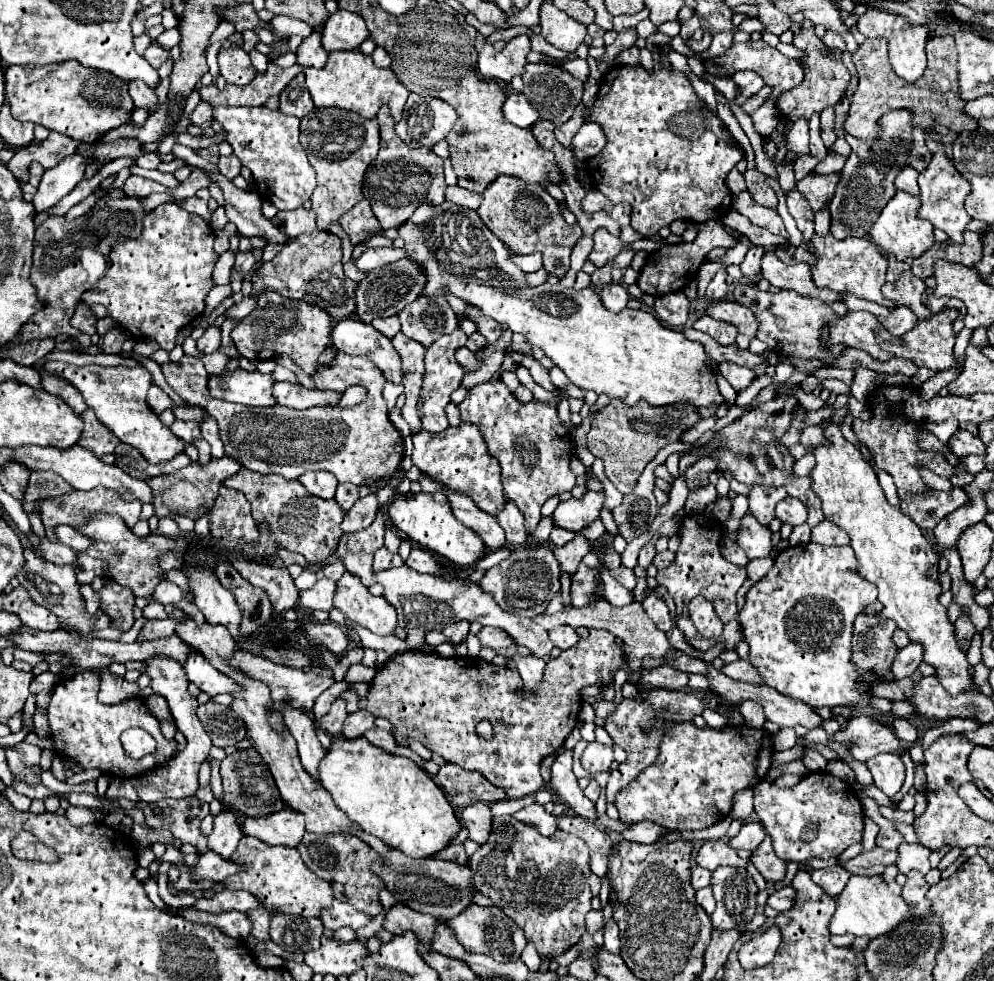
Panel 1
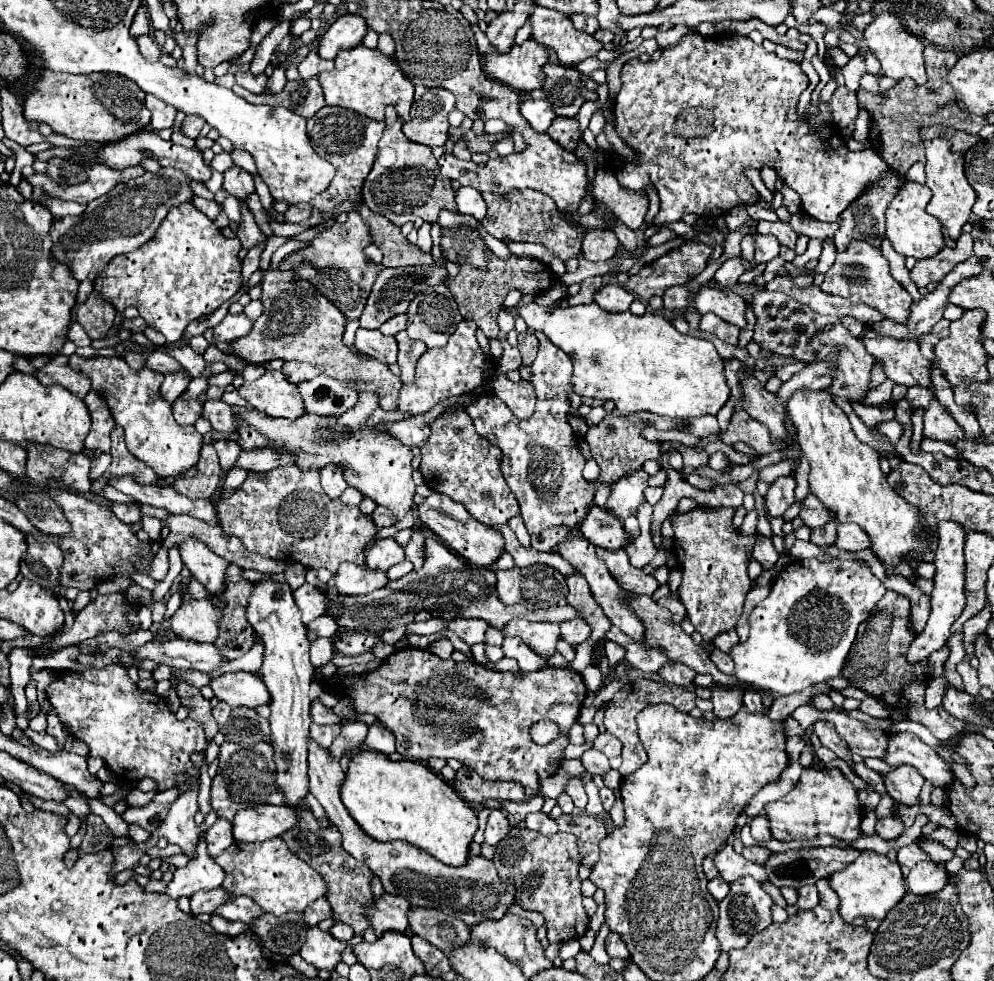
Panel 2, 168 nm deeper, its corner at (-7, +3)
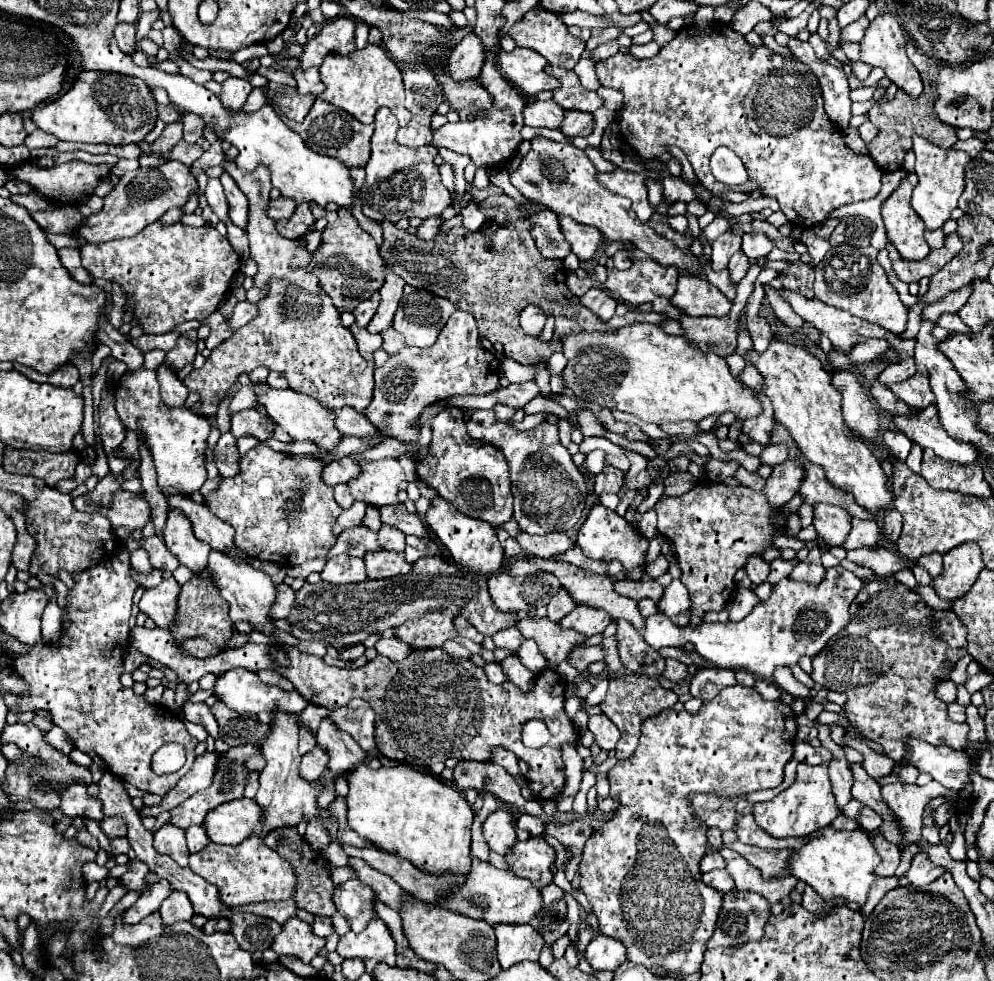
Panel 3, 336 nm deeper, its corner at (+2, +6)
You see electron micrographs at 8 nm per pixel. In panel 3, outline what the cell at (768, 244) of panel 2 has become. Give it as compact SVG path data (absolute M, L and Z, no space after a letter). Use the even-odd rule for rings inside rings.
M749 232L749 234L743 234L743 244L741 244L741 250L747 254L749 260L755 260L759 256L767 256L773 248L773 242L767 234L761 234L761 232Z

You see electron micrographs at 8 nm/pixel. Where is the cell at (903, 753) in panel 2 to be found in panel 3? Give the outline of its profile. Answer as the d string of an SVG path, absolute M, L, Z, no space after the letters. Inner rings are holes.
M909 738L905 746L909 750L905 766L915 766L919 772L931 774L933 780L951 790L961 790L969 782L971 758L967 752L949 746L933 746L921 738Z

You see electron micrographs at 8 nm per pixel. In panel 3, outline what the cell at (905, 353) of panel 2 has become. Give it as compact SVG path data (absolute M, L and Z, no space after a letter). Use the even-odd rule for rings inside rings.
M915 372L907 380L897 382L897 384L887 384L887 386L893 390L893 394L897 394L903 402L907 402L909 406L917 410L923 410L935 402L931 386L929 386L929 374Z

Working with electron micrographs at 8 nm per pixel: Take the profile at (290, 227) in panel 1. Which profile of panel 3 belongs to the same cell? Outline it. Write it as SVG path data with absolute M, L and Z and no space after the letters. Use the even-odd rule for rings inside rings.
M281 196L281 198L269 202L269 216L271 216L273 220L291 218L293 212L295 212L295 208L297 208L295 200L291 200L291 198L283 198L283 196Z

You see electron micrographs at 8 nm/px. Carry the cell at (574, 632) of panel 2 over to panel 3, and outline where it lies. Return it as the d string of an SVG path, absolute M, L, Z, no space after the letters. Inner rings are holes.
M577 606L571 614L567 614L559 624L569 630L577 630L585 638L591 638L595 634L601 634L609 626L611 618L603 610L589 608L589 606Z

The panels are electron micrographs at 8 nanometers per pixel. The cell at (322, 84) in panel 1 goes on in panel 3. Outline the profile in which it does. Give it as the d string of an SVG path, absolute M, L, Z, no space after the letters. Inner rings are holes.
M369 44L363 50L357 50L351 58L341 54L329 54L325 56L319 74L321 82L325 84L325 90L319 94L319 98L341 110L347 110L363 124L371 124L375 120L375 112L381 106L387 106L397 116L399 126L405 126L411 120L409 110L403 106L405 94L403 94L401 70L381 46Z

